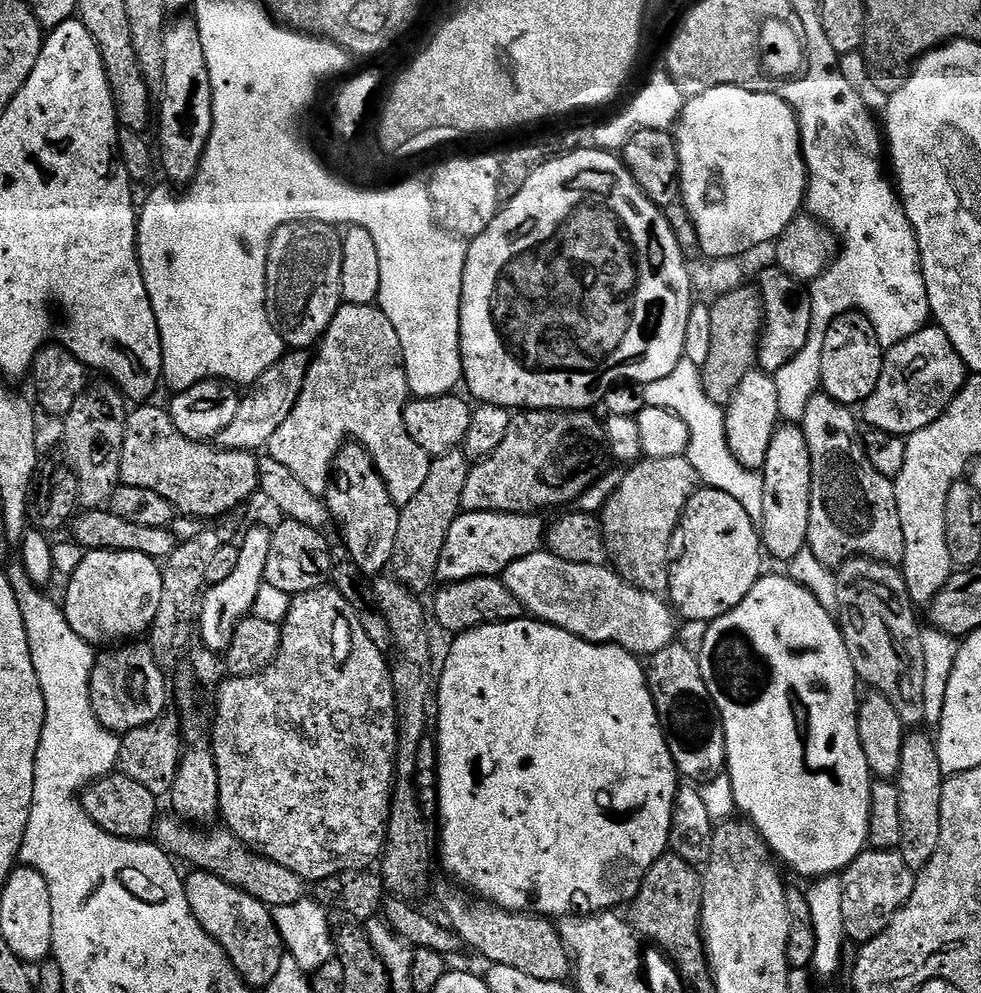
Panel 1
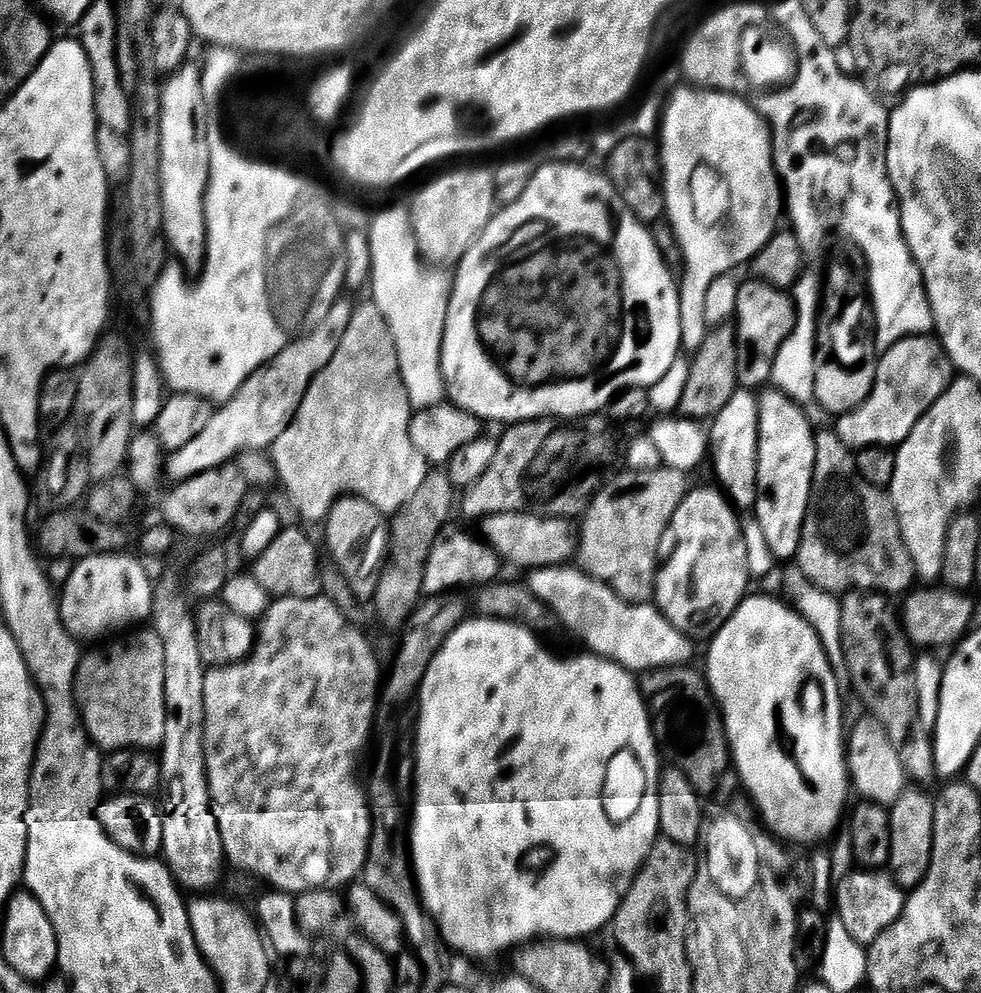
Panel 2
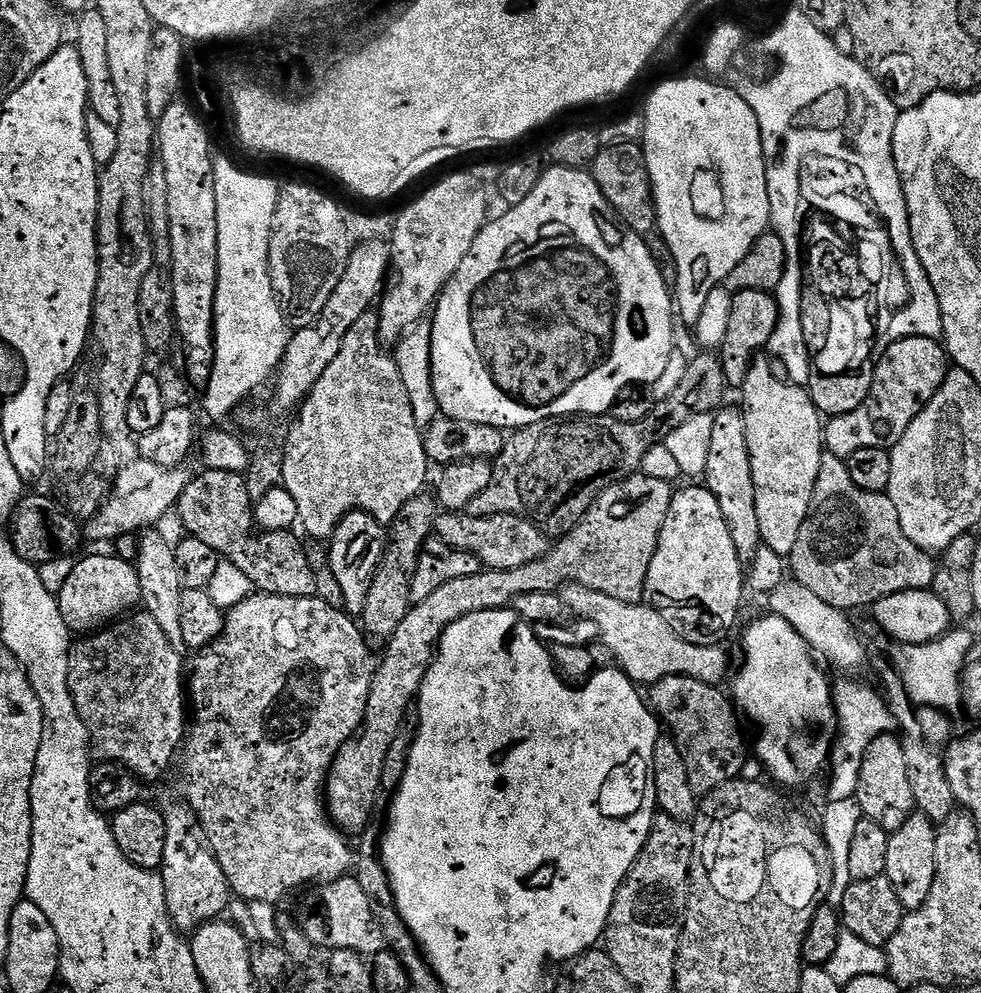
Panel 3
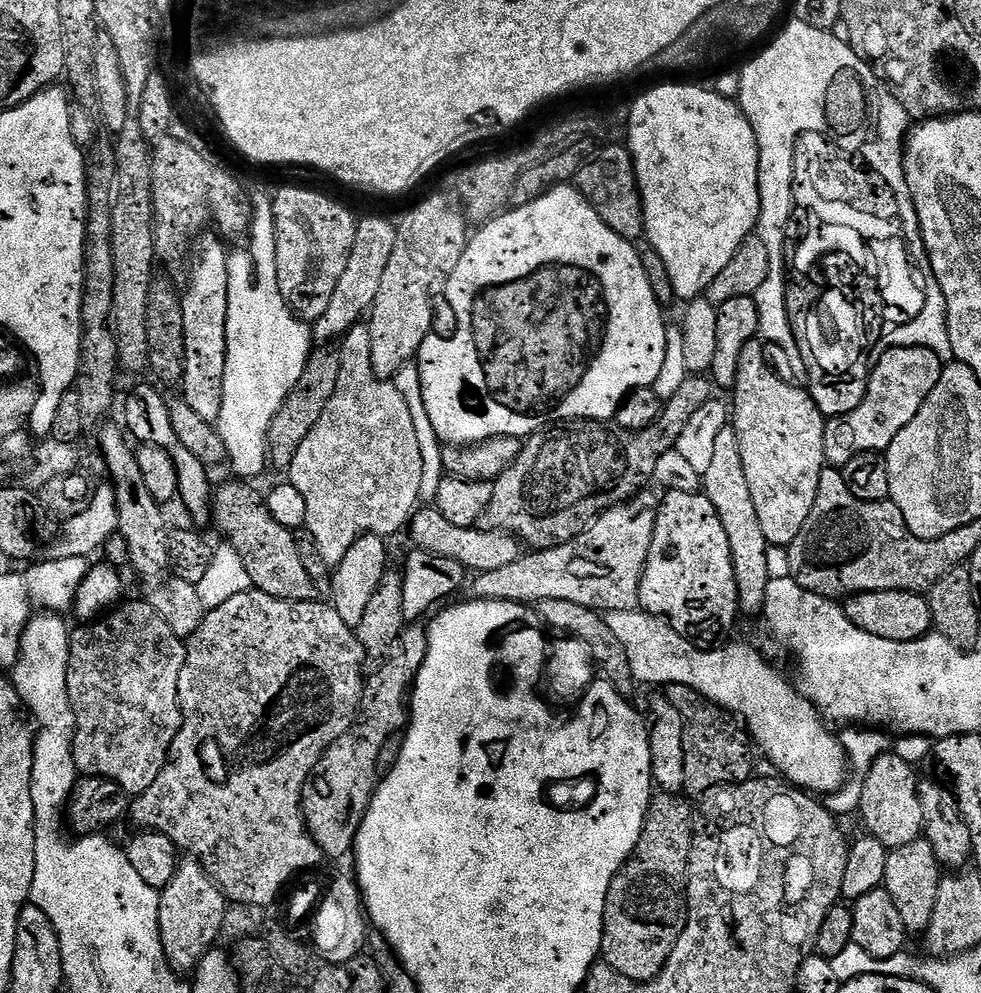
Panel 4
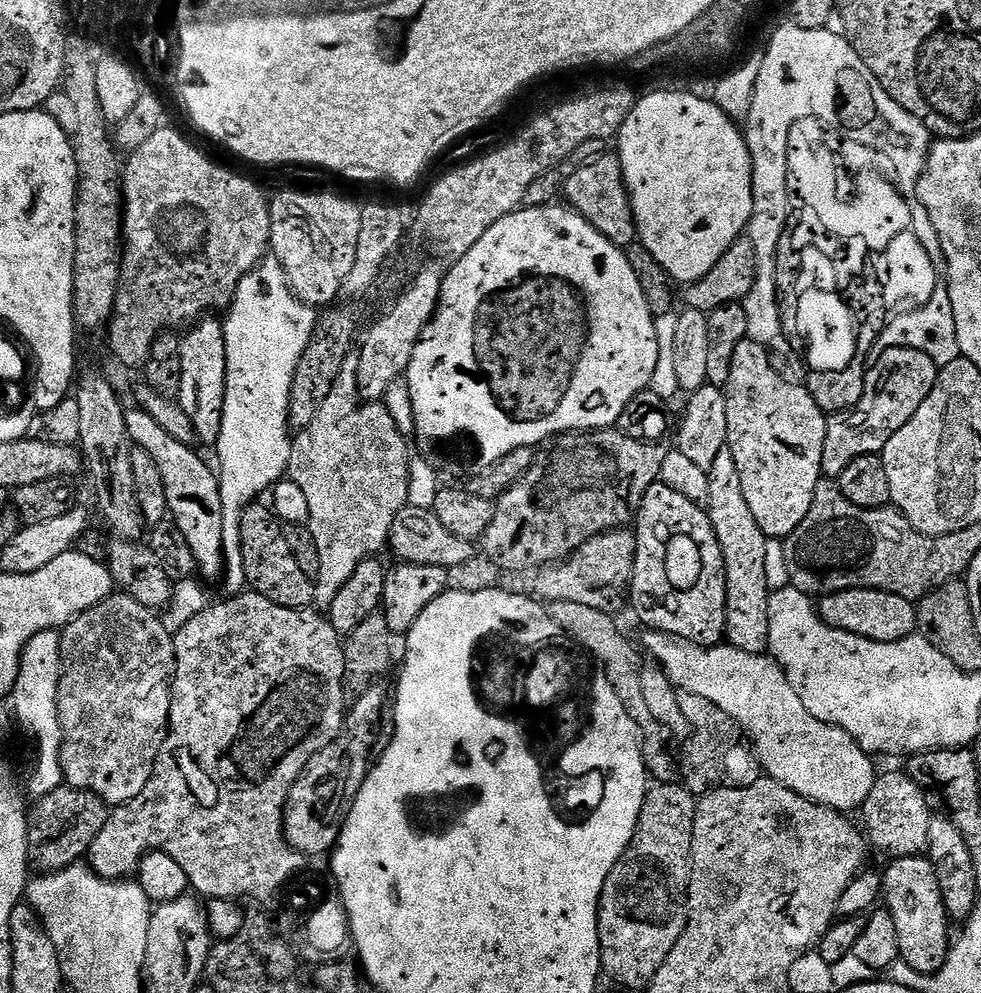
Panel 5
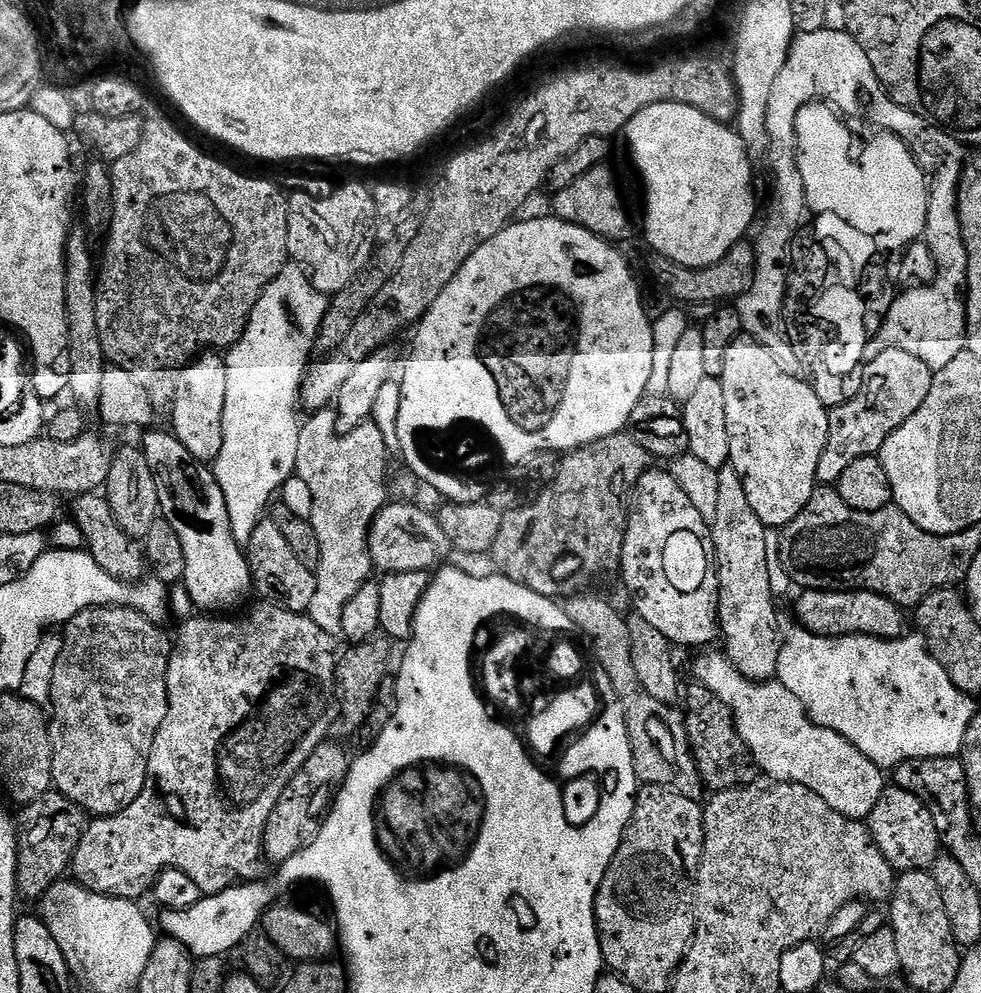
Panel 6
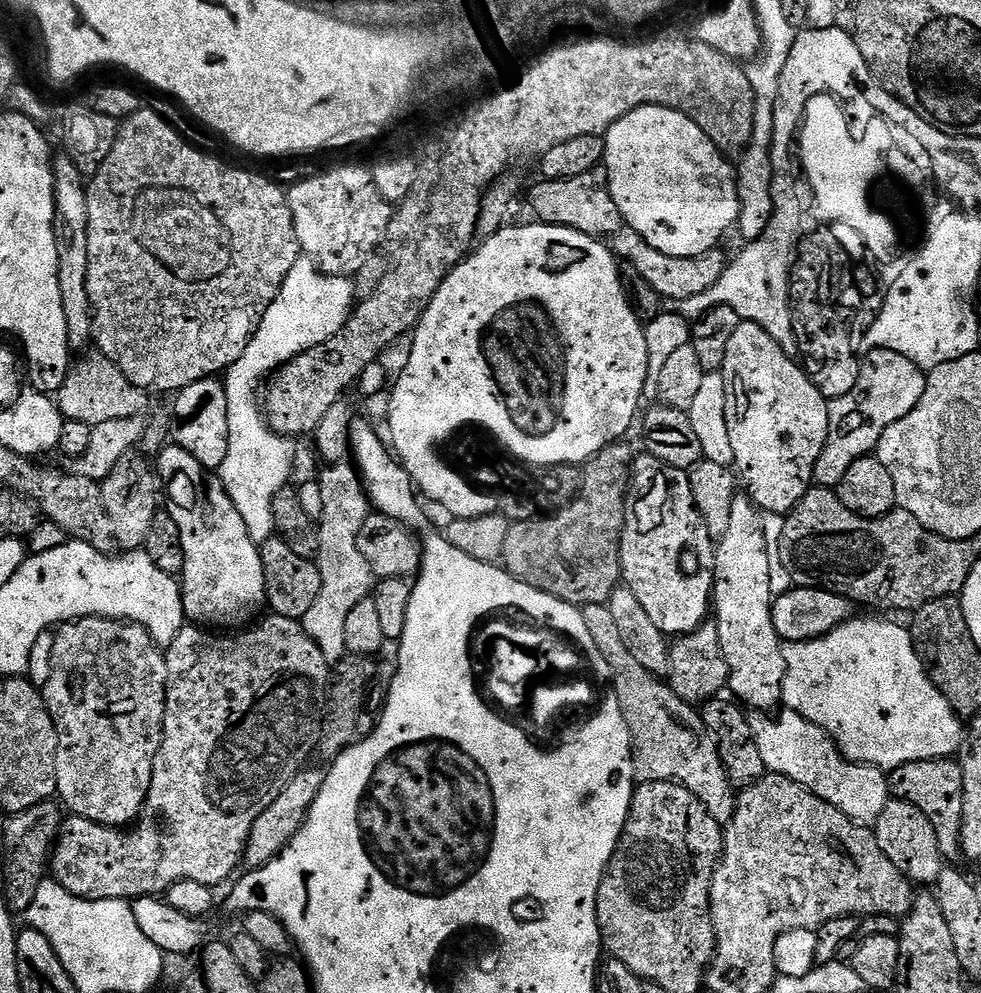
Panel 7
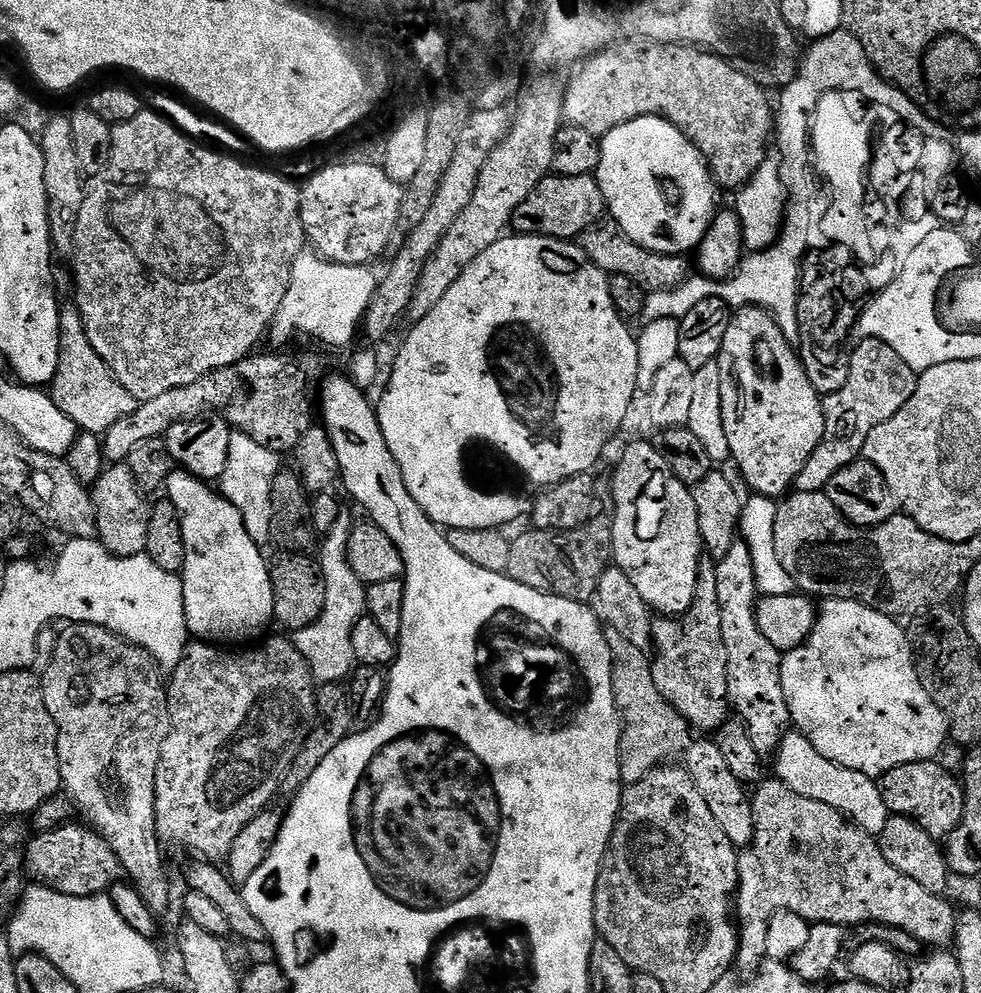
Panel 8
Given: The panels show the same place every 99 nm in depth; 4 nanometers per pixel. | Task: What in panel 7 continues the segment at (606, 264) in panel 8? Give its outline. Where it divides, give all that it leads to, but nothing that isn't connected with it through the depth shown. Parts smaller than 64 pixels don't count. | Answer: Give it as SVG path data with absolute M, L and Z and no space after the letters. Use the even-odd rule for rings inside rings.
M627 226L615 232L610 237L610 248L617 261L629 264L654 291L660 296L665 296L665 301L692 298L710 289L718 282L729 265L729 257L724 257L723 247L711 248L704 256L694 258L674 258L670 254L662 254L662 250L654 250L632 228Z

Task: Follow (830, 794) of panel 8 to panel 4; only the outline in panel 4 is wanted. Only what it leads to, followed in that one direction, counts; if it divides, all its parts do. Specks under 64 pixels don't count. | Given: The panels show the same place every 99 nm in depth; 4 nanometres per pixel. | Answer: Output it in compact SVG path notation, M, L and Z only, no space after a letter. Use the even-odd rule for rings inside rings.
M618 610L607 613L606 619L610 634L614 634L614 638L622 646L630 662L633 681L640 683L641 680L644 684L661 684L661 686L685 684L687 688L694 689L718 707L731 712L742 721L755 747L759 751L761 748L768 755L769 762L781 772L777 773L787 783L809 794L829 794L839 791L849 779L849 760L840 744L839 735L827 728L829 725L818 715L816 705L811 704L807 696L798 691L793 681L792 685L778 669L771 668L758 649L751 648L748 644L725 643L723 646L709 648L694 644L682 634L678 634L678 630L671 628L667 620L661 616L652 616L643 610L635 612Z

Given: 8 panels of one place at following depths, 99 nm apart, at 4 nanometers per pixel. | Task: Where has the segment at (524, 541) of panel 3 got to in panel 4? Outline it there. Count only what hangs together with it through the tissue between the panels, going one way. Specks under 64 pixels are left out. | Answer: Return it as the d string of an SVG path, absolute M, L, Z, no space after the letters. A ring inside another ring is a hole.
M424 506L412 513L410 521L410 533L412 532L412 544L415 547L426 550L430 554L439 554L442 558L454 558L466 570L473 568L473 573L479 574L486 570L498 570L501 566L510 566L510 562L518 562L522 555L521 541L508 532L489 530L484 526L467 528L466 526L454 526L434 506Z

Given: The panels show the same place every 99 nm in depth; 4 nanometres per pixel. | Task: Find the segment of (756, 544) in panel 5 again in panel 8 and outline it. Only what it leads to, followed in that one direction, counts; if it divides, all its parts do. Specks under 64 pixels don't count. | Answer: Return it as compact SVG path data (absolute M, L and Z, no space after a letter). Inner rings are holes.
M737 538L726 556L715 561L714 567L718 578L718 606L722 610L722 642L726 646L726 658L728 659L728 702L734 709L735 715L743 720L744 725L750 730L750 742L754 742L754 750L758 750L760 757L768 758L775 753L790 731L792 715L786 706L786 694L782 694L782 674L780 662L782 653L770 646L766 634L758 630L758 618L756 617L756 560L753 549Z

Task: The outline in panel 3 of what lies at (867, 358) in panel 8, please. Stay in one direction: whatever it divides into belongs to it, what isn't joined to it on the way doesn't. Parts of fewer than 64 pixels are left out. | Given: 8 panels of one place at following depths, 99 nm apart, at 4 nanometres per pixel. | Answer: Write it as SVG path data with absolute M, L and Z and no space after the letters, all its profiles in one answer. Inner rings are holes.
M911 336L894 342L884 356L875 361L873 367L873 384L870 392L858 406L858 410L847 412L841 416L831 417L824 424L824 446L831 455L846 458L858 450L870 450L871 448L887 448L891 450L896 443L910 430L910 422L922 414L922 410L938 394L942 382L946 378L950 367L950 357L941 341L931 336Z

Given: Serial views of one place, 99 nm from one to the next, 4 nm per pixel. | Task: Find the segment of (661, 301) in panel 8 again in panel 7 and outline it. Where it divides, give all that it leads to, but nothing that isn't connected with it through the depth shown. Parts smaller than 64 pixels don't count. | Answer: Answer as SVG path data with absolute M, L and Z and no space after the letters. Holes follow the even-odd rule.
M790 174L777 175L772 184L773 216L761 236L756 240L747 241L729 265L718 282L709 290L696 294L692 298L672 300L667 303L667 311L678 314L691 322L718 306L728 306L738 314L740 320L752 321L761 326L765 332L783 348L790 357L797 355L797 340L793 332L792 321L789 320L789 300L784 297L786 284L786 266L792 244L800 229L800 194L796 187L796 179Z

